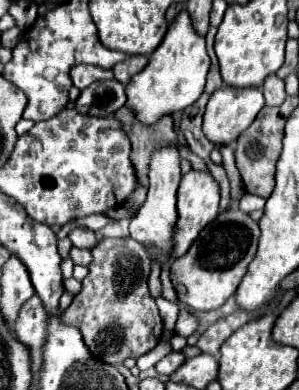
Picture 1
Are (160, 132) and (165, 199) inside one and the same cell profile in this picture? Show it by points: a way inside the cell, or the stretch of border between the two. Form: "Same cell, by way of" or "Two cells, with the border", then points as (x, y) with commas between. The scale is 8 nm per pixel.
Two cells, with the border (139, 209), (147, 198), (149, 186), (148, 172), (152, 152), (156, 148), (166, 146), (167, 143), (173, 143), (174, 146), (178, 146)

